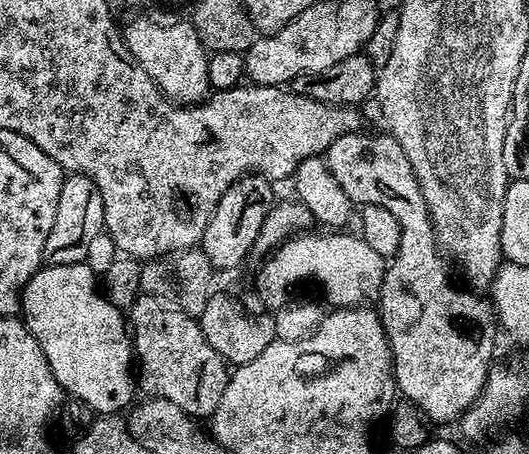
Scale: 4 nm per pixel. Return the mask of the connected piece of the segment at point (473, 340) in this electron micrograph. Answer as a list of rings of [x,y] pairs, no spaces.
[[[360,130],[339,137],[324,151],[323,158],[335,181],[343,185],[343,193],[351,196],[354,204],[383,205],[383,209],[391,209],[393,216],[399,217],[399,249],[388,260],[379,292],[381,324],[387,333],[389,348],[393,354],[393,381],[396,390],[400,394],[402,391],[405,394],[402,396],[408,402],[414,403],[430,424],[449,423],[452,419],[454,422],[460,420],[461,414],[477,399],[494,362],[493,338],[499,332],[499,327],[495,322],[493,305],[488,298],[480,299],[476,290],[466,289],[464,286],[456,287],[453,284],[453,279],[449,276],[450,260],[443,254],[441,244],[437,242],[427,201],[423,201],[419,181],[415,177],[411,161],[407,161],[407,153],[403,153],[403,145],[399,145],[397,138],[388,133],[365,134],[364,130]]]

